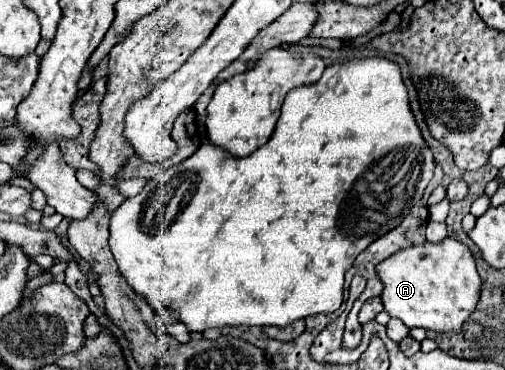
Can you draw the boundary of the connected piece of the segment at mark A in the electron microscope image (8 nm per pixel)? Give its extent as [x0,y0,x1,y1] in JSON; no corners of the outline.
[377,239,481,333]

